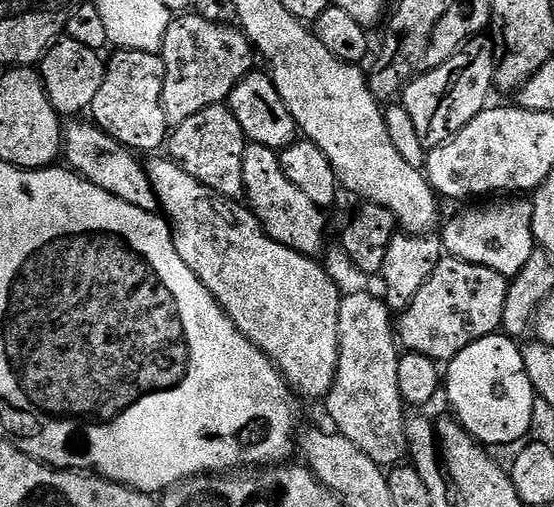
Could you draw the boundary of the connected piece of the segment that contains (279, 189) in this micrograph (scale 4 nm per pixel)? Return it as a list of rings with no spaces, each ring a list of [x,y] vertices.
[[[246,145],[243,152],[243,184],[247,205],[265,233],[269,234],[279,244],[288,250],[310,256],[320,255],[325,246],[325,218],[322,207],[311,204],[311,200],[304,192],[299,192],[281,167],[281,155],[278,151],[258,146]]]

